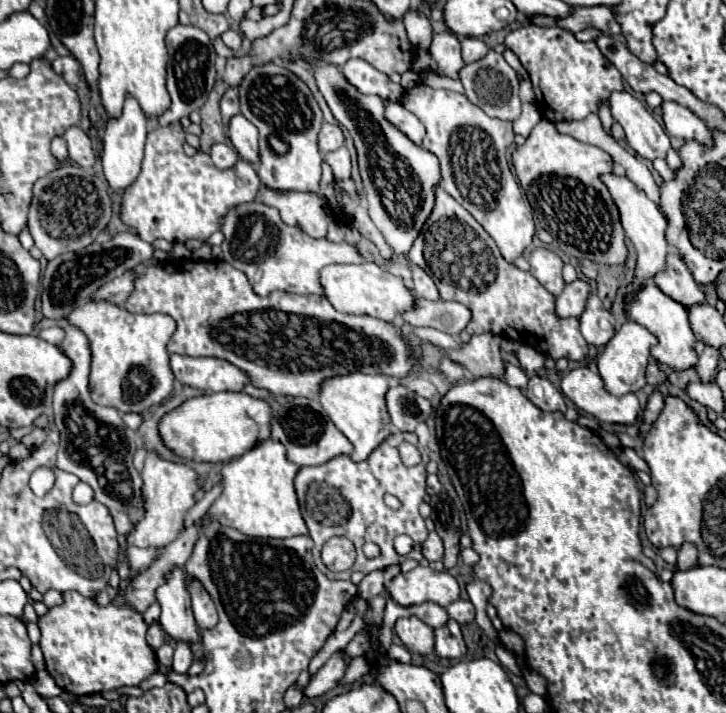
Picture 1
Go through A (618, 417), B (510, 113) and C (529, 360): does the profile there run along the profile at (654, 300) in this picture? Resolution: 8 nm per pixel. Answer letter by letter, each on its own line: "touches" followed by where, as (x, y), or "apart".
A: apart
B: apart
C: apart

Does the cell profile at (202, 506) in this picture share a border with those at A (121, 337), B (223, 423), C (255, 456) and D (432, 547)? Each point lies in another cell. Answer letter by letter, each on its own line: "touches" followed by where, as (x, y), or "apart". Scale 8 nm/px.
A: apart
B: apart
C: touches (217, 496)
D: apart

